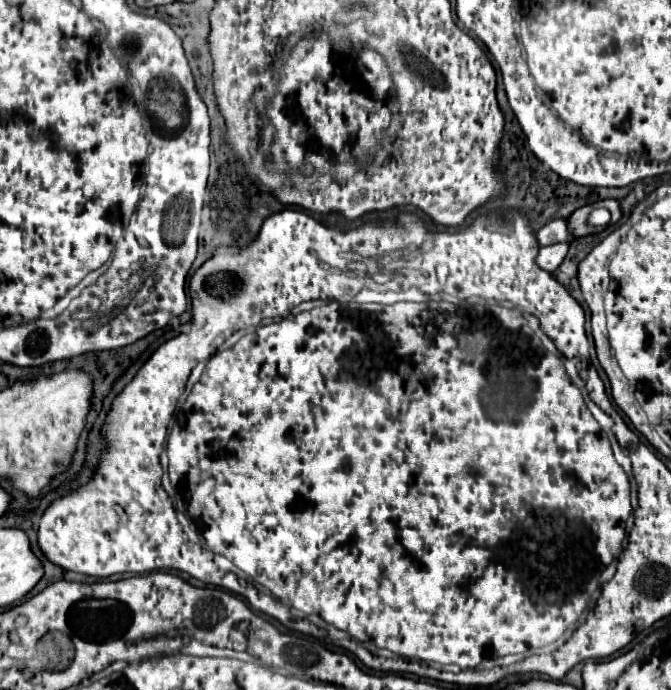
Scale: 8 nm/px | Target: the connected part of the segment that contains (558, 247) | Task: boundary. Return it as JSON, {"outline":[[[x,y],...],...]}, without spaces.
{"outline":[[[558,242],[558,244],[552,244],[552,246],[544,246],[544,248],[540,248],[540,252],[538,252],[536,264],[538,264],[540,268],[548,270],[548,272],[554,272],[554,270],[562,264],[564,256],[568,254],[568,248],[570,248],[568,242]]]}

